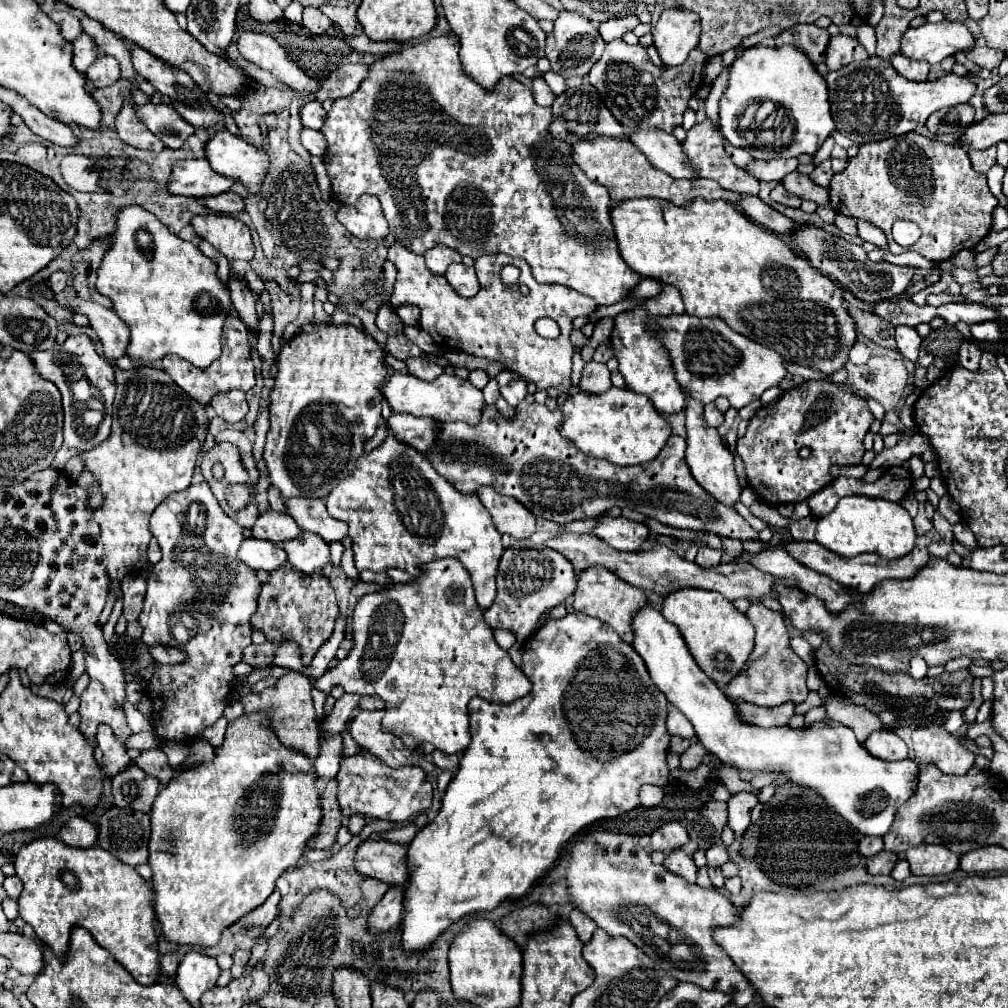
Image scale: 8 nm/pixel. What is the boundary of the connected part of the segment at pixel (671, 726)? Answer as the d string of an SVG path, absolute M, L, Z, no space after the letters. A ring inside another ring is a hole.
M669 708L669 716L667 716L667 732L671 736L681 736L681 738L693 738L693 726L689 724L689 720L685 720L685 716L681 716L681 712L677 712L677 708Z

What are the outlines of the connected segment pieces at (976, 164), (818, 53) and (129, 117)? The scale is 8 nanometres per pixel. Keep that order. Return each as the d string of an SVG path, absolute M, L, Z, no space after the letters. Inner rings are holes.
M985 150L985 152L971 152L969 154L973 168L979 174L987 174L991 170L991 166L995 164L995 150Z
M797 24L781 34L775 36L775 46L791 44L799 48L813 64L819 64L825 60L825 48L831 34L825 28L819 28L815 24Z
M133 102L125 104L121 108L121 112L117 114L117 120L115 120L115 128L117 128L117 134L119 138L125 142L125 144L131 144L131 146L137 146L137 148L145 148L145 150L155 150L159 152L165 144L161 142L161 138L157 138L137 116L137 106Z

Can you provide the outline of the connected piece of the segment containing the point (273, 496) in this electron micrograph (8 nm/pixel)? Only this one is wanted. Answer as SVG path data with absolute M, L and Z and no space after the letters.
M271 485L268 488L268 501L272 510L284 513L286 512L286 506L281 498L279 490L273 488Z

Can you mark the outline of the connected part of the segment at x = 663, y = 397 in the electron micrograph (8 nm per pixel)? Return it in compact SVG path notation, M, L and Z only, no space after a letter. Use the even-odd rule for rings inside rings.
M661 284L661 286L663 286L663 290L657 296L647 298L645 304L615 316L611 348L613 348L613 356L619 362L619 372L623 374L623 378L627 382L627 388L649 396L649 400L661 414L677 414L685 408L685 392L681 390L681 386L675 380L669 350L655 336L655 332L649 330L649 320L683 314L685 308L683 308L681 292L677 292L677 288L673 284Z

